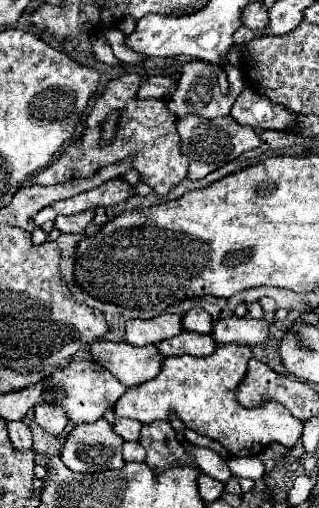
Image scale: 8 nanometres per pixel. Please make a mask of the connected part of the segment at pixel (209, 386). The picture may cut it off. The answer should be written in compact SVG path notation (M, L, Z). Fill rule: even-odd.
M217 345L215 353L209 357L167 357L155 379L129 391L107 369L95 363L93 383L89 383L89 421L95 423L113 409L116 417L135 419L142 424L168 420L174 414L199 435L217 439L231 451L233 457L259 455L273 441L293 447L301 437L303 423L293 417L287 407L277 401L267 401L263 407L245 409L233 397L233 391L241 383L251 357L253 353L245 345Z

